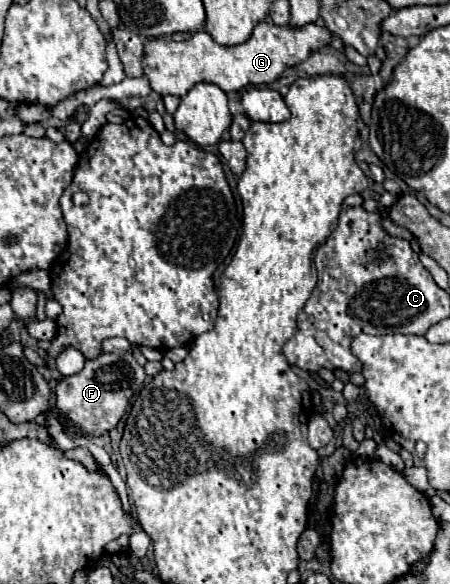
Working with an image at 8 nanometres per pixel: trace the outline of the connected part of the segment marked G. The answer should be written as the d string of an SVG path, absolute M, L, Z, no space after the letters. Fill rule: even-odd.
M257 23L251 37L235 47L225 47L213 41L213 37L207 31L195 33L189 41L165 41L165 39L153 39L145 45L145 59L143 69L149 77L151 89L165 95L177 95L183 97L189 93L189 89L195 83L215 83L225 93L239 91L247 85L261 85L261 83L273 83L281 77L281 73L287 67L293 67L301 61L305 61L311 53L319 51L321 47L329 45L333 39L333 33L319 25L319 23L307 23L303 27L279 27L273 23Z

